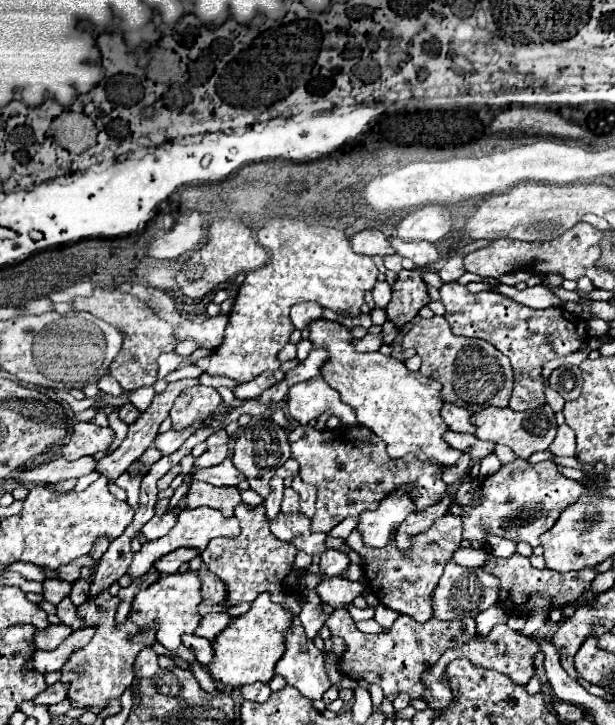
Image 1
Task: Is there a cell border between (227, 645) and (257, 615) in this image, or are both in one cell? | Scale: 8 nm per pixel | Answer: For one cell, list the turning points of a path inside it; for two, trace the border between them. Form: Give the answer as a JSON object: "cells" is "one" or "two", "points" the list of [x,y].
{"cells":"one","points":[[234,645],[250,626]]}

